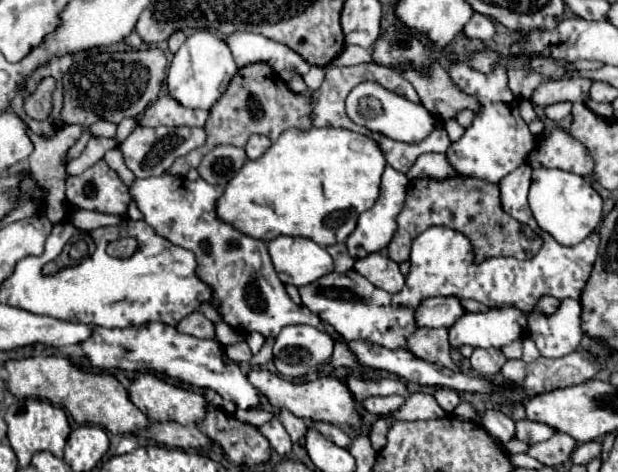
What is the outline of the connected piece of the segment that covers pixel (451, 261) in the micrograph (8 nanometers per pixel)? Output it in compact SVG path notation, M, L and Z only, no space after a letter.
M524 163L516 167L512 173L508 173L504 181L498 183L502 209L520 223L530 225L532 231L536 231L544 239L540 253L530 261L518 261L510 257L488 257L478 263L472 243L464 233L438 225L426 229L420 237L414 239L410 255L410 275L406 277L406 285L400 293L388 293L384 289L378 289L356 271L332 271L316 279L314 283L298 287L302 305L316 313L322 321L330 323L348 341L368 339L386 349L398 349L406 347L406 337L416 331L414 309L426 297L464 297L480 301L488 307L516 305L524 311L530 311L542 295L552 295L556 299L580 299L580 293L596 261L600 233L594 231L582 243L566 247L560 245L550 233L542 231L528 207L530 173L532 167Z

